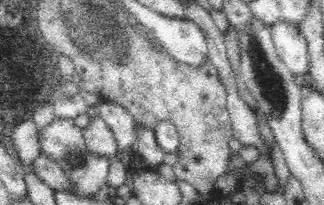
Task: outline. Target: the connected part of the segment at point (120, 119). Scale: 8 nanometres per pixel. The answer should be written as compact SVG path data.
M99 99L96 107L99 118L112 132L118 155L126 159L127 153L136 138L133 117L127 111L121 109L119 105L112 105L103 101L103 99Z

